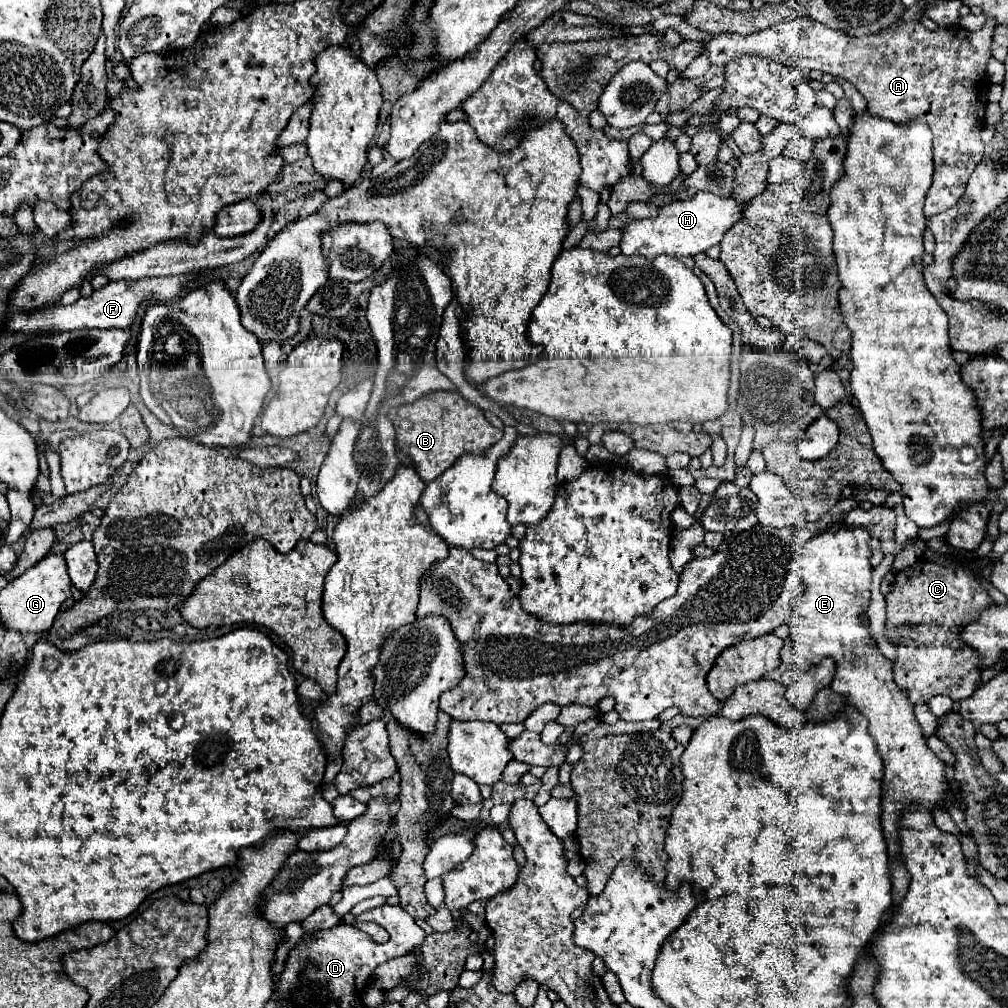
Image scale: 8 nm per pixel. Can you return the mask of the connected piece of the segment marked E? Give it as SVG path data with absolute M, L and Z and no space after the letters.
M844 522L838 524L838 530L822 532L810 538L800 554L796 556L796 566L800 578L806 584L806 592L792 600L790 608L790 638L794 652L806 656L812 664L818 664L822 658L830 656L836 662L836 676L832 680L832 690L838 694L848 696L848 704L854 704L856 710L870 722L870 736L876 742L878 754L884 760L884 778L882 778L882 828L888 842L888 856L898 856L898 814L910 802L918 802L926 808L944 806L942 794L948 788L944 778L944 762L932 754L926 746L926 738L918 720L914 718L914 710L908 698L902 694L898 684L894 682L892 662L884 658L884 654L874 648L874 642L868 636L868 630L860 624L860 616L866 612L870 602L870 580L872 580L872 566L870 566L870 532L864 526L848 528Z

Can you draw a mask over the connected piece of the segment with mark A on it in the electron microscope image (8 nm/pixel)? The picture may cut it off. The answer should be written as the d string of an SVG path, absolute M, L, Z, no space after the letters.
M796 18L790 22L776 24L772 28L766 28L762 32L754 32L748 36L740 34L714 34L710 40L702 40L702 54L708 56L710 64L714 66L726 66L728 62L740 58L740 56L758 56L768 58L774 62L780 62L790 68L798 70L820 70L828 72L832 76L840 76L848 82L852 82L858 92L868 102L868 112L872 116L880 116L886 120L892 120L894 124L912 122L916 118L926 120L934 134L934 182L926 196L924 214L934 216L938 212L948 210L958 202L958 198L964 194L966 182L970 174L974 172L976 164L984 156L984 144L980 140L980 118L984 118L984 96L988 90L988 76L986 76L986 62L992 56L990 42L996 22L988 20L986 26L980 32L964 30L962 26L952 28L940 28L936 32L930 32L924 24L918 26L890 26L874 36L862 36L852 38L846 34L840 34L816 20L810 18Z

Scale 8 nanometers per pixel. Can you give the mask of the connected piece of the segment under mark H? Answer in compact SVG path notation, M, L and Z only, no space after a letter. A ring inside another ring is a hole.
M696 194L692 200L676 200L658 210L656 218L632 220L622 228L622 254L640 254L648 260L658 254L668 256L694 256L706 252L710 246L720 244L724 232L742 220L742 206L738 206L732 198L720 198L716 194ZM650 230L650 242L646 242L646 234Z

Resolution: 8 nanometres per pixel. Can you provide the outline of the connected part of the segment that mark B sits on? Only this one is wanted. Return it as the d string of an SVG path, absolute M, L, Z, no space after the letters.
M430 392L412 404L400 404L390 408L388 418L396 428L398 448L412 458L416 474L424 482L430 482L436 476L444 474L444 470L454 464L458 456L466 452L480 454L502 438L502 430L494 428L486 420L484 412L466 398L462 398L458 392Z

